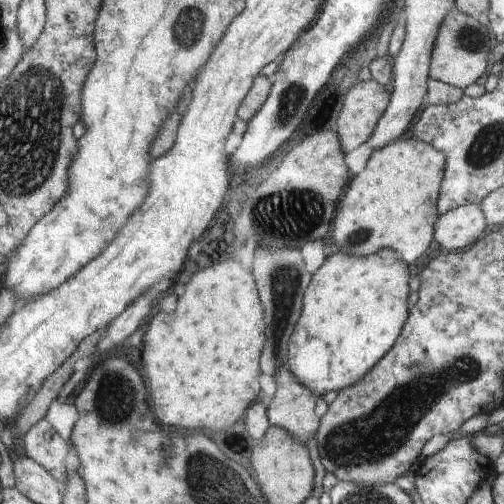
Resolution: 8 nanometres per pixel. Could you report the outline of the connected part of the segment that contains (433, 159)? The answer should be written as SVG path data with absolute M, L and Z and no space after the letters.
M411 137L406 139L400 139L395 143L389 144L376 152L373 152L368 159L364 170L361 170L348 184L348 190L346 192L342 192L344 198L342 198L342 202L336 206L336 218L334 218L334 224L332 224L332 234L334 234L334 242L338 244L340 250L345 252L346 254L352 256L368 256L378 252L380 249L392 249L395 250L400 258L410 266L430 248L430 244L434 243L433 234L436 219L439 217L437 211L437 198L439 195L439 190L441 189L441 184L443 181L443 174L445 169L445 154L441 153L440 150L434 148L430 143L426 141L418 140L417 138Z

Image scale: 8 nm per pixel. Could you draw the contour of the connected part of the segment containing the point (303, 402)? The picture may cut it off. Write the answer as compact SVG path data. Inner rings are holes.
M284 361L284 365L279 368L279 371L276 372L274 377L276 381L276 392L273 395L270 405L267 406L268 420L272 425L286 429L297 441L306 445L306 441L316 434L321 423L321 418L318 417L314 411L317 396L312 391L309 391L309 388L306 388L306 386L290 372L290 369L286 366L286 361Z

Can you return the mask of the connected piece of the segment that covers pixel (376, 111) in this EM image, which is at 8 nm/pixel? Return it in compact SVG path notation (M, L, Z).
M374 79L360 81L348 91L336 130L346 155L372 136L390 97L391 93Z

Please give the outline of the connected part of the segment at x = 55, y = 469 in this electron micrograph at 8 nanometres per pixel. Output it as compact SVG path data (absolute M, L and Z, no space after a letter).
M44 418L23 436L27 456L43 466L60 484L66 484L67 442Z

